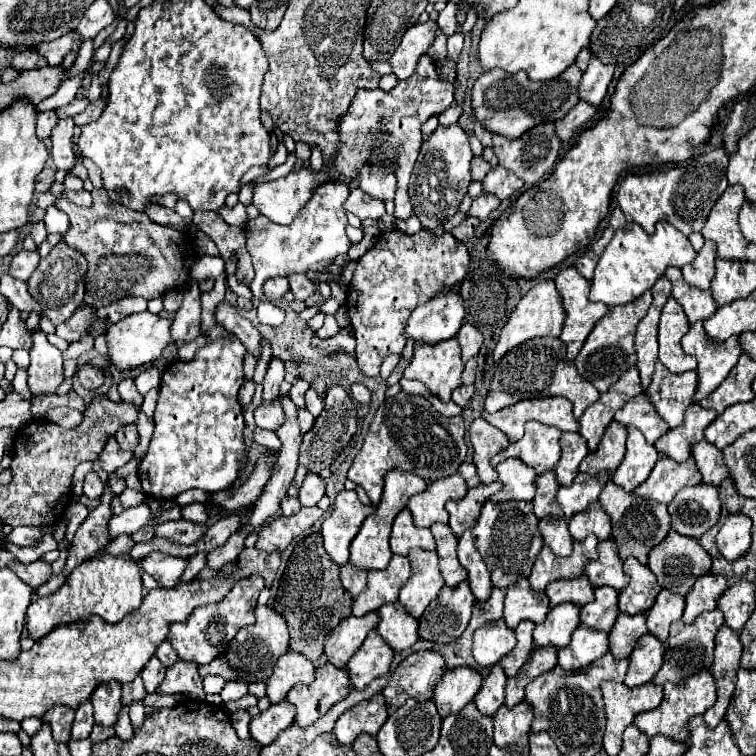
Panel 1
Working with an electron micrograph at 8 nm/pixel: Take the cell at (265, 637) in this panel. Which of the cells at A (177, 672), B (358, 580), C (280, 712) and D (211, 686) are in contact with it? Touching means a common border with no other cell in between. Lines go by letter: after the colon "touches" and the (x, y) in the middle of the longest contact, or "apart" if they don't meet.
A: touches (198, 672)
B: apart
C: apart
D: touches (216, 675)

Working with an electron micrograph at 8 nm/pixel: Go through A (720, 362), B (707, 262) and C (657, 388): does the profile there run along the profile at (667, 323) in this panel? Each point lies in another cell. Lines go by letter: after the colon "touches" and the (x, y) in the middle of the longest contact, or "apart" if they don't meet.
A: touches (685, 352)
B: apart
C: touches (674, 372)

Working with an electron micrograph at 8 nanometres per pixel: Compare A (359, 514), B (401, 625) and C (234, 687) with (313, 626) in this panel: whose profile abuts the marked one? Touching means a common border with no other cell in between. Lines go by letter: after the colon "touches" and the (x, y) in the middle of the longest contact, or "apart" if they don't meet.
A: touches (326, 551)
B: apart
C: apart

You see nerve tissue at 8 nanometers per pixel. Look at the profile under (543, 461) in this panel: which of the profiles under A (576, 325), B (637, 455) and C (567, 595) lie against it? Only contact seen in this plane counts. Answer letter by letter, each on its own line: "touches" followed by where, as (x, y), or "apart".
A: apart
B: apart
C: apart

